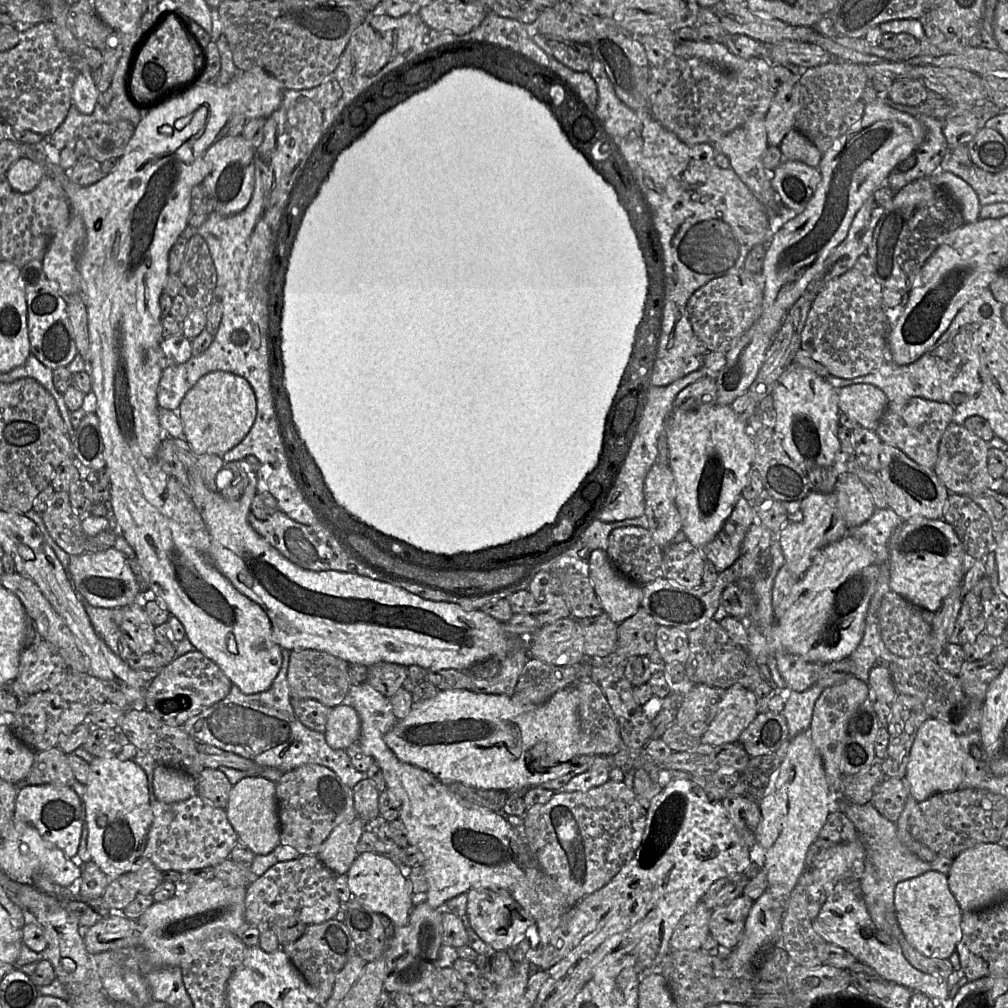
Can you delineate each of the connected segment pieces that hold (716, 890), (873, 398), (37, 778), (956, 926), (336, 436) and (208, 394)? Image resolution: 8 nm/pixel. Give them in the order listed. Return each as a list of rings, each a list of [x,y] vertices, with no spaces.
[[[744,873],[721,878],[710,886],[701,901],[712,911],[741,896],[747,882]]]
[[[871,384],[838,389],[838,407],[859,426],[875,431],[888,405],[886,395]]]
[[[58,747],[36,753],[34,763],[26,777],[28,784],[58,784],[72,787],[76,778],[67,754]]]
[[[930,870],[899,882],[894,891],[894,906],[904,936],[920,953],[948,959],[956,951],[963,911],[949,888],[947,875]]]
[[[456,69],[427,90],[381,116],[363,138],[342,152],[319,195],[306,211],[290,257],[282,320],[285,387],[290,396],[293,420],[336,501],[360,520],[383,533],[422,550],[443,554],[472,553],[527,536],[554,520],[560,507],[597,461],[604,419],[628,362],[636,326],[643,316],[647,285],[642,253],[628,216],[618,203],[614,190],[573,149],[548,109],[523,88],[501,82],[479,70]]]
[[[213,371],[201,377],[186,393],[177,413],[183,424],[183,438],[193,451],[223,456],[251,429],[256,416],[256,398],[245,378],[230,372]]]

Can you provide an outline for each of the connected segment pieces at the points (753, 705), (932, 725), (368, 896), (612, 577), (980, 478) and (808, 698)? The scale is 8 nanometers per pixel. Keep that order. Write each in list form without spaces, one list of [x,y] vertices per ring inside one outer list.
[[[740,684],[730,686],[722,691],[716,716],[705,733],[700,737],[701,744],[719,746],[726,743],[738,742],[741,733],[748,727],[757,714],[758,707],[755,693]]]
[[[930,717],[920,726],[910,751],[905,775],[909,795],[921,802],[937,793],[953,792],[960,788],[963,777],[964,752],[960,736],[948,724]]]
[[[372,852],[359,854],[348,871],[347,885],[353,898],[368,910],[389,917],[394,928],[408,923],[414,892],[409,879],[390,859]]]
[[[595,550],[590,555],[588,563],[589,579],[602,610],[617,625],[632,617],[641,605],[643,597],[642,586],[621,576],[612,566],[606,551]]]
[[[951,422],[941,436],[933,470],[950,493],[969,496],[975,491],[990,488],[996,482],[988,473],[987,453],[986,441],[969,432],[963,425]]]
[[[814,684],[804,691],[788,690],[782,715],[788,726],[789,737],[808,731],[816,700],[824,688]]]

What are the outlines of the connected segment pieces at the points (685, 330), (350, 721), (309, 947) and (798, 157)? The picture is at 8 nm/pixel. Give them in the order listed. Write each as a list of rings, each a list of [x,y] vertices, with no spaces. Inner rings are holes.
[[[593,57],[590,63],[588,72],[596,82],[598,89],[598,103],[596,107],[597,116],[603,121],[608,132],[611,133],[614,140],[620,147],[623,155],[625,156],[633,174],[637,178],[642,190],[645,192],[649,203],[652,206],[655,225],[659,233],[660,241],[663,246],[665,256],[665,272],[667,277],[667,290],[666,299],[663,312],[662,332],[659,344],[659,351],[655,361],[653,374],[651,377],[651,385],[653,386],[666,386],[679,378],[682,378],[690,372],[696,371],[703,367],[704,357],[709,351],[705,344],[698,338],[693,331],[689,316],[686,309],[686,304],[691,295],[700,287],[709,281],[722,277],[725,275],[737,273],[744,269],[745,259],[750,250],[758,244],[767,244],[775,230],[775,223],[772,218],[767,214],[763,205],[755,198],[749,188],[741,181],[737,174],[731,169],[721,169],[717,166],[714,160],[715,147],[709,143],[699,143],[689,145],[678,138],[676,134],[664,128],[658,121],[656,121],[650,111],[636,111],[628,107],[616,94],[613,85],[608,78],[606,71],[601,62]]]
[[[340,704],[331,709],[324,735],[332,749],[345,751],[358,742],[360,733],[361,721],[353,707]]]
[[[335,919],[307,926],[304,934],[297,941],[281,949],[306,980],[320,1006],[324,1005],[330,997],[339,972],[347,961],[357,954],[348,928],[344,923]]]
[[[790,130],[778,146],[784,160],[799,161],[810,167],[818,167],[821,152],[799,131]]]

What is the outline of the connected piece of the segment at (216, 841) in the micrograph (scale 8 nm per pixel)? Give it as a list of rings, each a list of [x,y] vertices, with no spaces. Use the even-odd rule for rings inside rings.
[[[200,796],[175,803],[163,803],[156,799],[151,804],[153,821],[144,851],[146,862],[151,862],[160,871],[180,873],[205,867],[214,867],[229,859],[239,838],[228,821],[224,809],[213,806]]]

